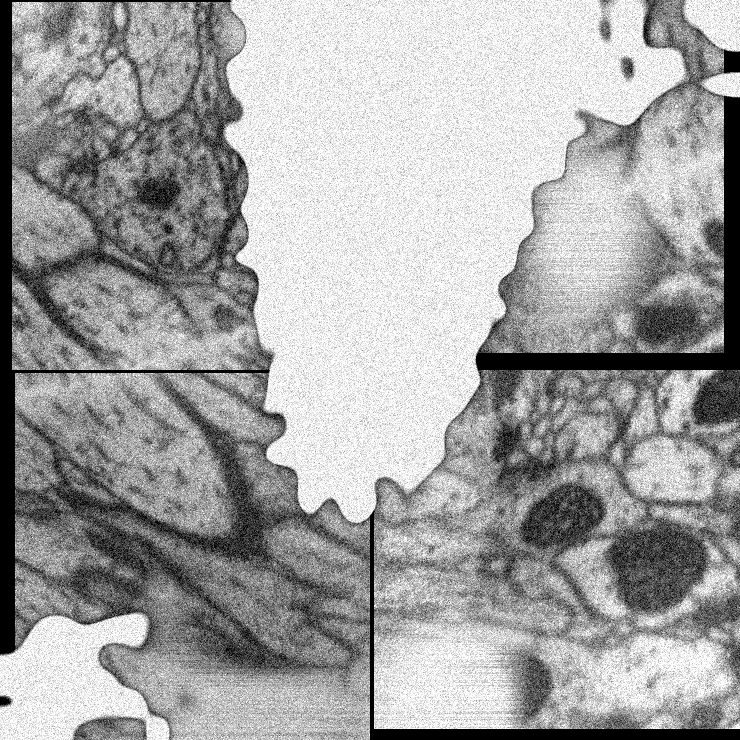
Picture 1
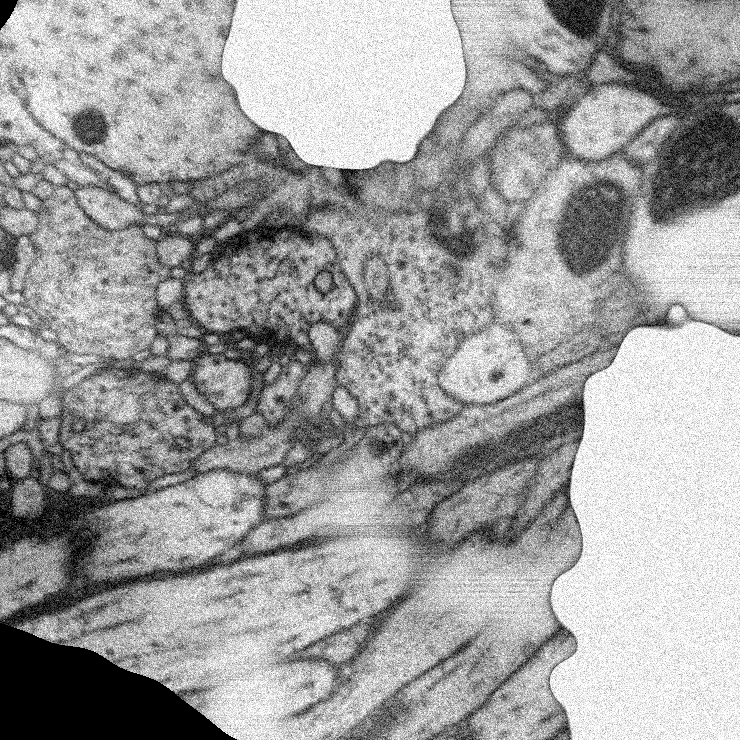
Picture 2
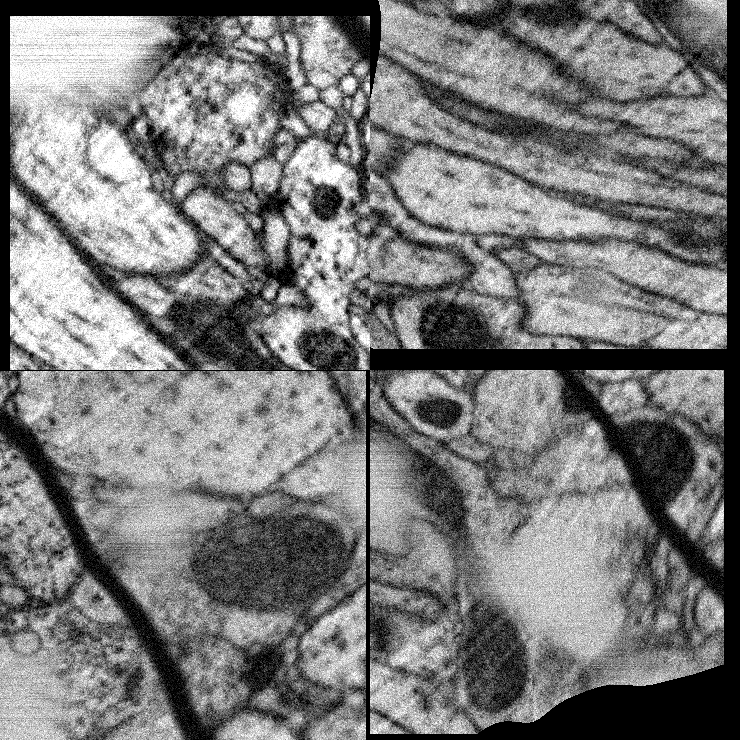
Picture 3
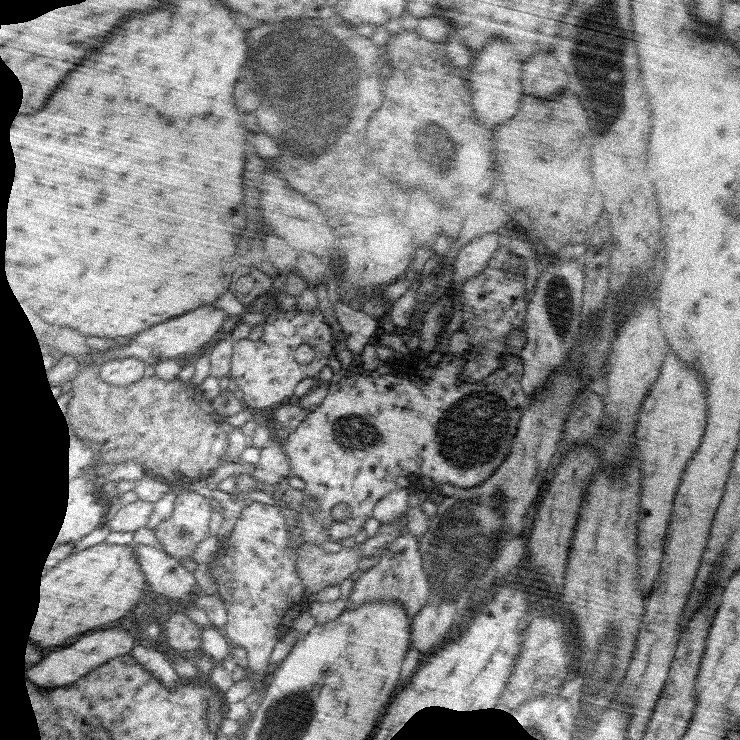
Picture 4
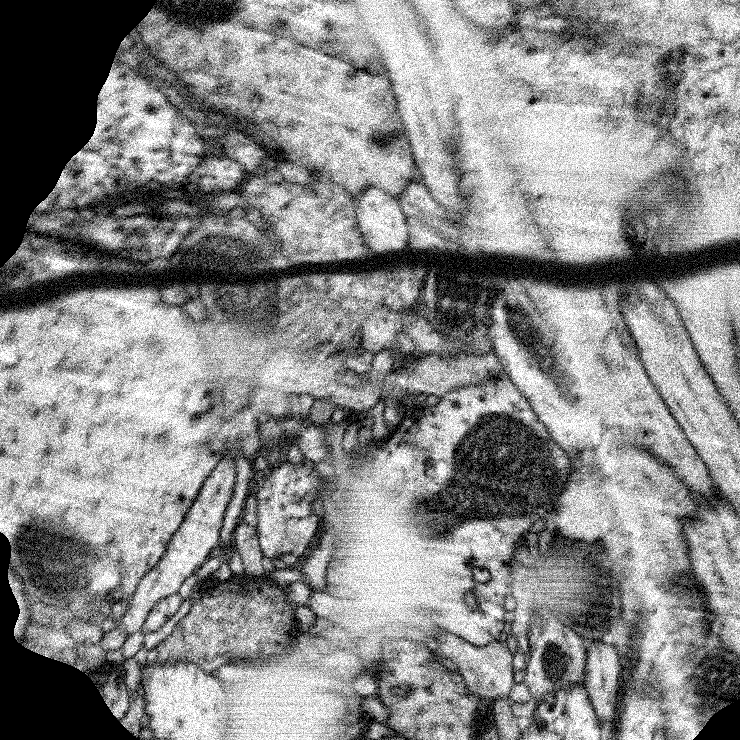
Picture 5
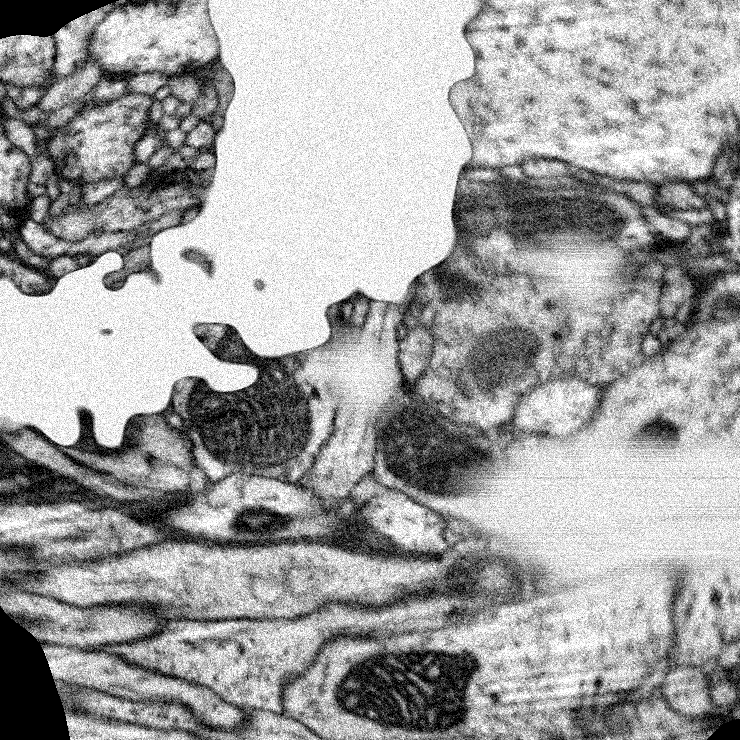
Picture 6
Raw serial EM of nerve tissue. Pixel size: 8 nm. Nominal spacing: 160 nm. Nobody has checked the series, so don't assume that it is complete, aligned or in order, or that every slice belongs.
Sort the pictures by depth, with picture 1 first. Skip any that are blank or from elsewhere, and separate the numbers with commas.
1, 2, 3, 4, 5, 6

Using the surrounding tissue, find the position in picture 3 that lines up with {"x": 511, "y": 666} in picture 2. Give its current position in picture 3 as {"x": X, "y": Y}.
{"x": 534, "y": 171}

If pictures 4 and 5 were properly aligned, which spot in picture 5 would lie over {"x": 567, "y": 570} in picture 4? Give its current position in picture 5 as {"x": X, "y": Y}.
{"x": 664, "y": 512}

